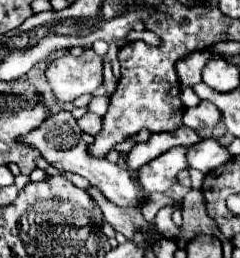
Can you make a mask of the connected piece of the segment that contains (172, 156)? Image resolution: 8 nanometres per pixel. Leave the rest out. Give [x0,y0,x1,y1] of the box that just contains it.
[138,148,188,194]

